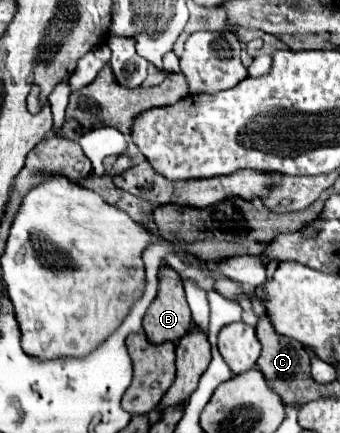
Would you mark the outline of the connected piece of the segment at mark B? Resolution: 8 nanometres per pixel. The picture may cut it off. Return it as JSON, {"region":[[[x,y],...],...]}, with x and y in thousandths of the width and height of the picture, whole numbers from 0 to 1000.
{"region":[[[471,624],[471,674],[424,730],[424,771],[441,794],[524,790],[559,767],[565,734],[541,684],[529,637],[500,624]]]}

